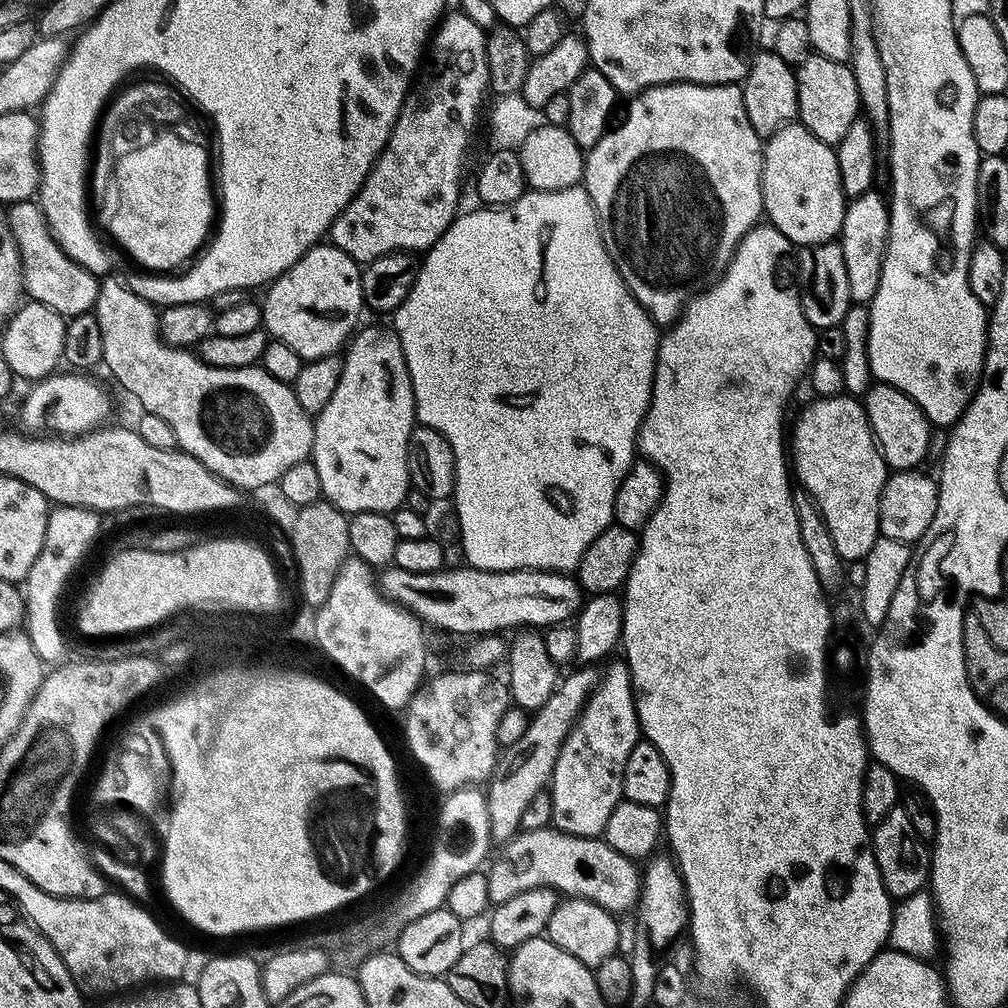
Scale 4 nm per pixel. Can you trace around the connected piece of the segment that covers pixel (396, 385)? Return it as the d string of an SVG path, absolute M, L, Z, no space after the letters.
M391 327L364 328L351 337L342 359L344 369L334 398L314 420L312 433L312 464L322 481L322 496L328 503L341 508L345 514L382 512L391 514L401 507L408 493L408 443L416 419L416 399L412 379L404 361L400 339Z

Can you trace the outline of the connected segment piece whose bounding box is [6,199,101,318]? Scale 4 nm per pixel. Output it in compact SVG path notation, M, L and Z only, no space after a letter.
M35 199L19 200L17 204L7 205L6 215L20 251L27 295L29 292L35 303L50 306L50 310L65 318L91 313L96 306L101 281L64 253L62 246L52 237L39 203Z

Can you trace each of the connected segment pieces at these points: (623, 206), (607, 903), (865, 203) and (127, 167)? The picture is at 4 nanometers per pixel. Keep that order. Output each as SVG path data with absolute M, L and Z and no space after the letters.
M659 84L637 92L627 101L628 113L620 125L605 132L595 146L587 149L584 158L584 178L582 186L588 191L592 205L596 211L596 219L600 221L600 233L604 239L606 250L618 270L618 274L626 282L632 296L648 312L650 319L658 326L671 326L676 323L680 313L688 305L689 300L698 292L704 291L706 285L711 286L724 275L736 247L751 228L755 228L764 210L764 199L760 189L764 153L762 137L750 126L750 118L746 114L744 90L740 84Z
M549 826L547 828L536 829L533 832L521 831L519 834L513 836L507 844L503 845L502 852L504 852L504 856L498 857L496 861L493 859L491 861L491 864L493 863L492 869L489 870L488 868L486 872L488 878L488 899L493 905L501 904L502 902L510 902L510 898L514 898L514 894L522 894L531 888L550 888L568 898L589 900L598 906L602 906L604 909L606 909L606 911L613 914L621 914L620 912L628 912L630 910L632 912L633 909L637 907L637 904L640 900L642 879L641 869L637 867L637 865L634 863L634 861L632 861L631 858L629 858L629 856L618 854L618 850L611 848L611 846L608 845L608 843L606 843L603 838L597 838L594 836L570 836L565 832L558 831L554 826Z
M873 190L853 197L845 207L843 226L838 237L843 246L846 276L849 279L850 296L855 304L871 303L877 293L881 276L881 262L884 260L885 246L888 244L889 205Z
M179 138L158 140L148 148L141 152L132 153L128 159L119 158L117 173L115 176L120 176L120 212L116 212L116 220L112 220L112 235L110 238L116 243L118 242L123 250L136 262L139 267L151 272L172 272L179 269L188 258L193 259L197 252L201 249L201 236L204 234L204 229L207 229L208 219L210 217L210 199L207 188L207 174L210 167L206 162L204 154L200 149L193 147L191 143L182 141Z

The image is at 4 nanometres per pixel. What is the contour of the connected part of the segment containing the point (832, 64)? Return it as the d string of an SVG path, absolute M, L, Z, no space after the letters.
M813 54L798 65L795 74L799 123L810 130L814 138L833 146L840 144L862 112L858 82L854 82L851 67L843 60Z

